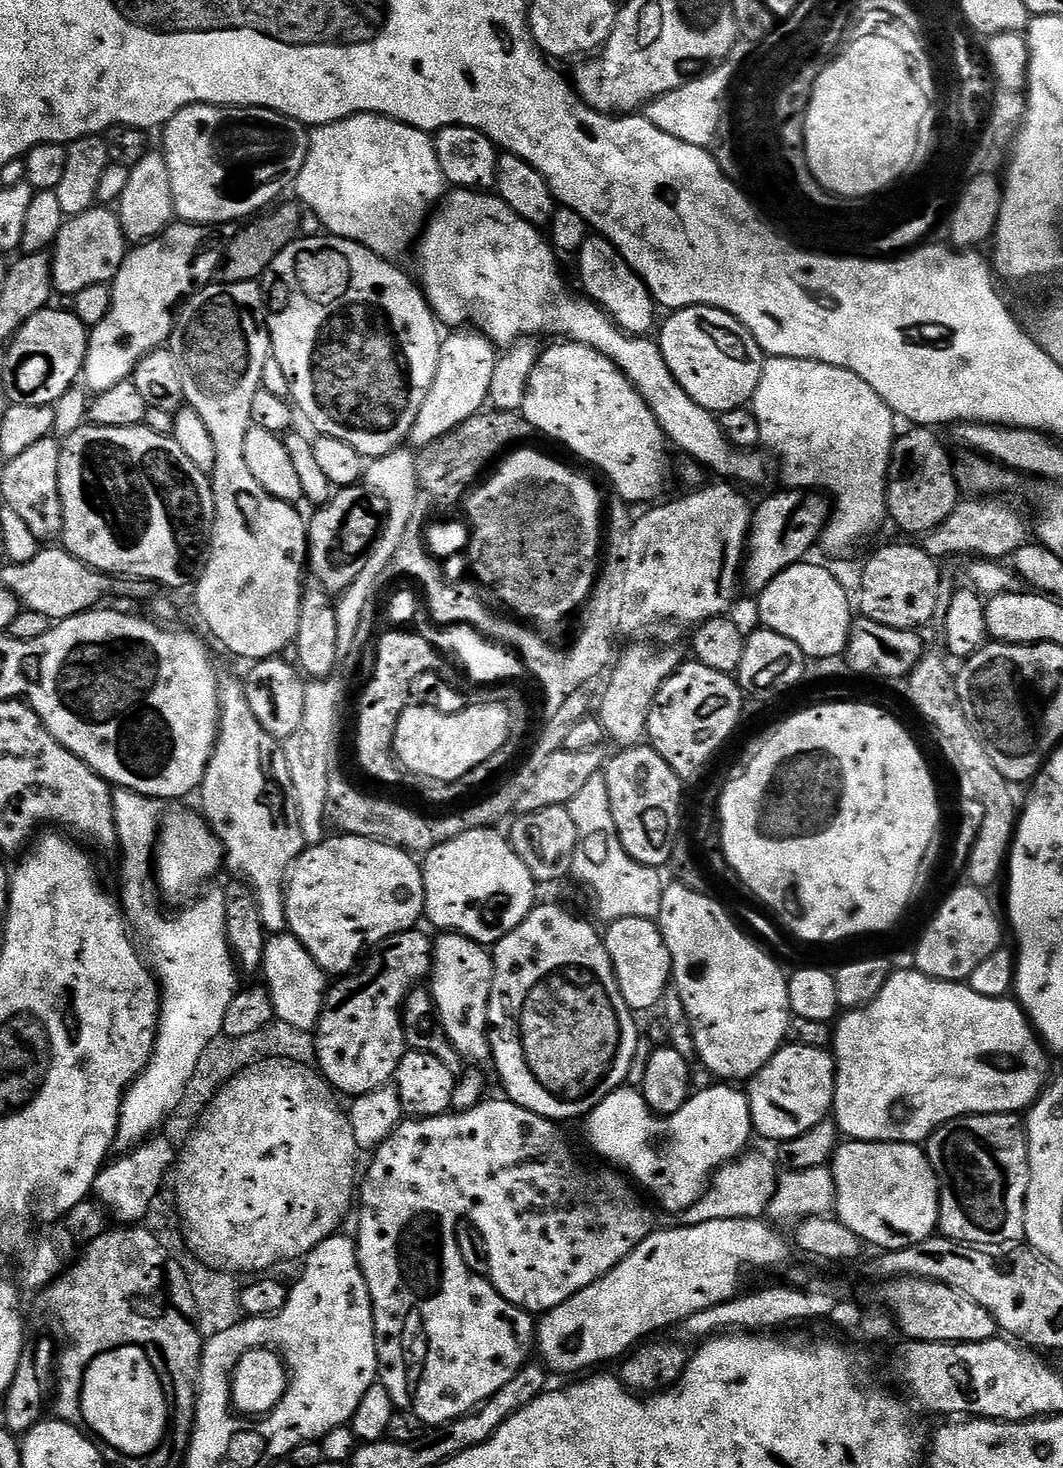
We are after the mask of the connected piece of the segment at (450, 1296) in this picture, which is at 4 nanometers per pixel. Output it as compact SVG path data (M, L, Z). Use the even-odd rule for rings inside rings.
M485 1098L478 1106L465 1112L405 1119L371 1153L372 1161L368 1164L368 1173L365 1176L363 1173L358 1184L360 1229L354 1232L354 1239L360 1269L366 1278L366 1286L372 1299L372 1313L376 1323L376 1353L380 1367L378 1380L386 1390L390 1390L390 1398L396 1403L397 1409L401 1413L413 1412L422 1423L428 1424L424 1426L439 1426L474 1411L494 1394L498 1394L498 1390L502 1390L502 1386L506 1386L506 1382L510 1382L510 1378L514 1378L514 1374L521 1372L525 1364L529 1363L531 1356L528 1355L533 1355L534 1352L536 1329L534 1320L520 1308L529 1308L535 1314L543 1314L562 1306L562 1302L586 1290L586 1286L593 1284L599 1276L605 1276L610 1270L614 1270L614 1266L618 1266L618 1262L629 1256L654 1230L647 1206L632 1193L633 1185L619 1171L608 1170L612 1172L602 1173L599 1184L595 1174L576 1161L567 1138L560 1133L561 1125L557 1121L534 1114L518 1106L513 1100L499 1099ZM463 1220L473 1224L486 1242L487 1278L471 1272L466 1262L462 1262L462 1254L458 1254L456 1230Z

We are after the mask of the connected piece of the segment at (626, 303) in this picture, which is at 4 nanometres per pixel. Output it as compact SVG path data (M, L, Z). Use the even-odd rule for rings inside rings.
M590 234L582 242L578 253L580 259L580 284L583 295L593 300L623 332L632 336L648 336L657 327L658 305L642 278L622 258L622 254L606 237Z

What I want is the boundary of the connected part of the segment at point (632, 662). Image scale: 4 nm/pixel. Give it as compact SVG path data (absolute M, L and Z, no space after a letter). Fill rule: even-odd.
M632 644L623 652L624 649L619 653L618 663L611 669L612 685L600 700L598 715L609 741L617 740L620 746L636 746L645 739L648 715L658 690L675 674L682 657L676 648L643 648L640 644Z

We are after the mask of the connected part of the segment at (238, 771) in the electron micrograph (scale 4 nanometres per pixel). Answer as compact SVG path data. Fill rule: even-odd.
M224 676L220 682L220 733L216 738L216 748L212 751L212 757L208 763L208 769L204 775L204 780L200 783L198 789L198 797L204 803L202 815L210 825L217 841L223 844L224 854L226 857L227 871L237 872L239 879L247 883L252 893L256 895L258 902L258 914L262 916L265 933L279 934L288 931L288 919L286 918L286 902L284 901L284 893L286 891L286 881L290 875L290 869L295 864L296 859L305 850L305 842L302 838L302 826L298 822L298 806L296 799L292 793L292 783L290 782L290 770L286 766L286 758L281 741L272 737L269 732L262 730L262 722L258 722L258 718L254 718L254 710L250 710L250 702L246 702L246 694L244 693L243 683L239 679L235 680L232 676Z

